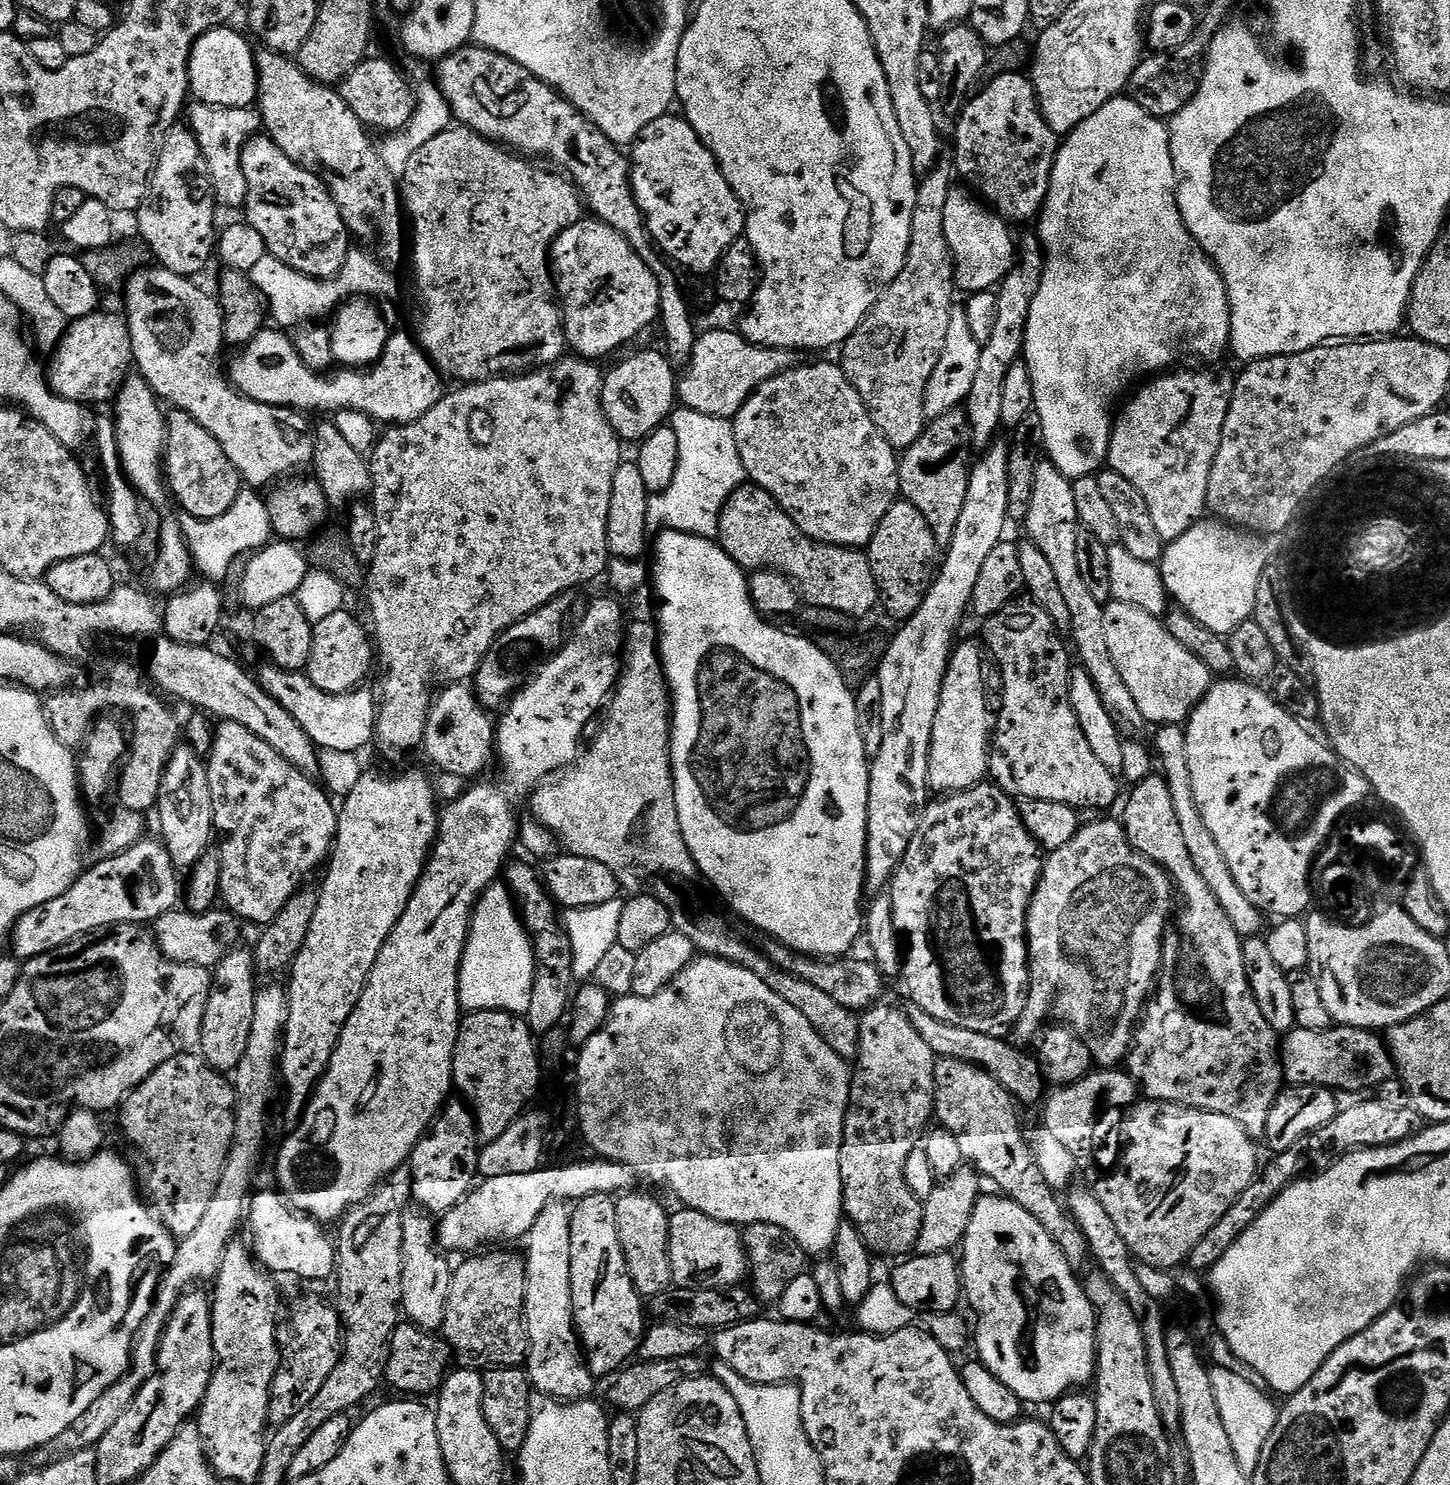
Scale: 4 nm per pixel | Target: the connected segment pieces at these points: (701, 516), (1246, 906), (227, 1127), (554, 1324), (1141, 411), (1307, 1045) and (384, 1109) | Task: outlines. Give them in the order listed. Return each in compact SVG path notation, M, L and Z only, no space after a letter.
M677 407L670 417L670 426L678 434L678 470L664 492L657 492L648 501L648 527L652 530L669 532L688 532L691 536L716 538L720 535L720 515L724 503L745 482L742 458L738 454L738 442L729 421L714 418L710 414L698 414L698 410Z
M1160 726L1155 732L1154 752L1158 757L1159 767L1160 764L1164 767L1162 775L1170 786L1170 796L1174 798L1174 811L1182 830L1182 838L1186 841L1190 858L1194 861L1194 867L1198 870L1198 874L1202 874L1206 886L1210 886L1214 898L1218 898L1218 906L1226 910L1226 918L1234 922L1234 930L1238 930L1241 938L1261 935L1265 927L1265 917L1253 906L1250 898L1242 894L1238 882L1234 882L1234 874L1230 874L1230 866L1226 866L1226 857L1222 854L1218 842L1214 842L1214 834L1210 834L1206 822L1202 822L1202 810L1198 810L1198 802L1194 798L1194 786L1190 782L1190 758L1186 758L1185 729L1180 726Z
M195 1051L182 1052L170 1058L170 1062L162 1062L162 1066L158 1066L150 1078L129 1092L118 1115L125 1138L136 1144L148 1163L148 1177L144 1184L142 1180L142 1192L147 1203L173 1236L183 1238L194 1234L214 1198L214 1190L222 1178L226 1158L232 1149L236 1121L236 1089L233 1081L225 1073L211 1068L204 1057Z
M557 1202L538 1214L534 1226L523 1237L522 1255L526 1270L524 1329L528 1335L528 1382L535 1391L556 1400L575 1402L593 1395L594 1377L586 1363L586 1353L572 1323L570 1294L570 1222L572 1208Z
M1184 366L1149 379L1145 383L1149 384L1125 406L1124 413L1115 417L1112 437L1108 443L1107 467L1138 486L1142 498L1146 498L1146 506L1150 506L1154 526L1165 542L1182 538L1182 534L1186 534L1186 530L1193 528L1205 515L1210 470L1222 442L1222 426L1226 426L1232 391L1236 389L1233 373L1195 372L1188 367L1192 366Z
M1333 1026L1324 1032L1293 1028L1283 1037L1280 1065L1284 1068L1284 1078L1289 1085L1317 1084L1337 1093L1368 1094L1397 1075L1396 1063L1383 1035L1366 1028L1343 1026Z
M616 598L611 599L596 600L585 610L584 617L577 622L576 629L573 632L571 629L570 635L565 639L560 651L556 655L548 657L540 665L535 675L508 701L503 709L503 712L505 711L504 717L498 720L498 723L495 725L496 743L494 752L498 757L498 764L500 760L500 772L504 775L504 784L473 783L476 785L469 792L462 793L445 812L443 809L442 815L439 817L440 831L436 834L436 843L432 846L432 855L428 857L428 864L424 867L424 873L416 884L414 894L410 898L402 918L398 918L390 938L386 938L386 946L382 946L382 950L378 954L378 962L374 962L374 970L370 970L370 978L362 990L362 998L358 998L358 1006L354 1006L354 1010L338 1038L336 1049L328 1063L328 1069L324 1071L324 1077L317 1082L316 1089L312 1092L312 1096L308 1099L308 1104L304 1108L303 1116L300 1117L298 1123L293 1127L297 1128L289 1134L288 1141L280 1148L280 1157L276 1160L276 1180L280 1183L281 1190L284 1191L281 1192L283 1199L287 1200L295 1211L310 1216L317 1222L325 1222L324 1220L339 1221L349 1208L363 1202L364 1199L372 1195L380 1187L382 1182L387 1181L389 1177L396 1174L391 1174L391 1172L398 1171L403 1164L405 1167L409 1163L416 1144L424 1138L425 1132L432 1127L433 1120L440 1115L440 1109L444 1107L446 1101L453 1095L452 1059L454 1058L454 1050L458 1042L462 1019L460 963L464 957L464 948L468 944L472 914L476 903L484 895L484 892L491 884L497 883L498 877L509 859L509 857L507 858L508 851L511 850L512 844L514 848L514 845L517 843L518 815L516 816L516 799L524 795L524 797L527 797L541 782L555 777L576 763L578 753L582 748L580 739L584 736L584 727L591 722L592 715L600 707L601 711L605 707L606 701L613 695L616 682L619 680L622 671L620 655L622 652L622 637L626 632L626 619L624 620L624 612L620 609L621 601Z

